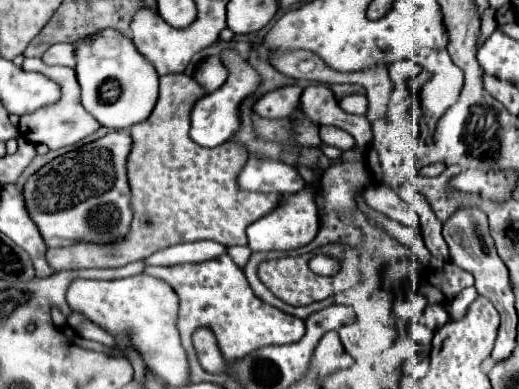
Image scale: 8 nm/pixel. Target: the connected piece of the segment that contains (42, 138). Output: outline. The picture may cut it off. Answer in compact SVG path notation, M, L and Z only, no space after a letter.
M25 58L23 68L31 70L31 72L43 72L51 80L59 82L59 86L63 88L63 98L57 104L51 104L47 108L39 108L27 116L21 116L19 132L25 140L29 140L33 144L47 144L51 150L57 150L63 146L71 146L71 144L75 144L75 142L79 142L79 140L83 140L89 134L99 130L101 124L89 112L85 112L85 108L81 104L81 88L79 88L79 82L75 78L75 72L71 68L47 66L41 58Z

